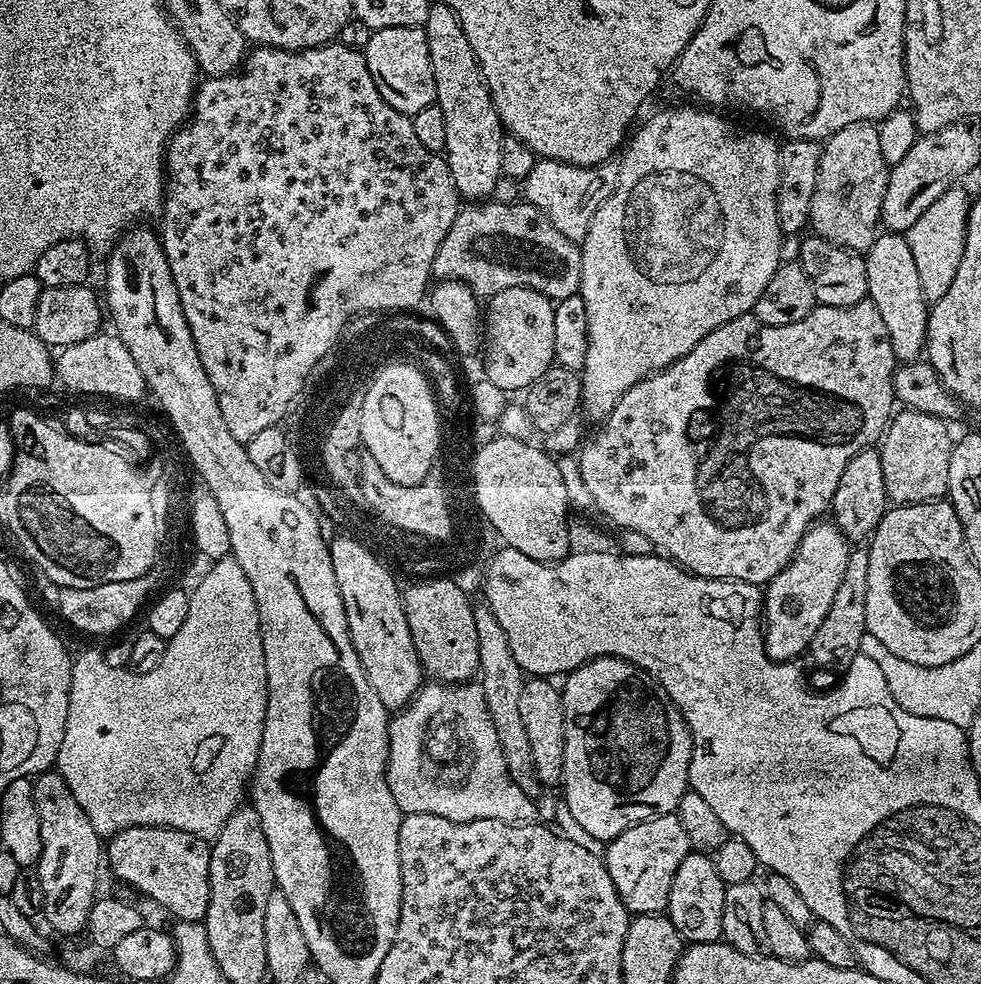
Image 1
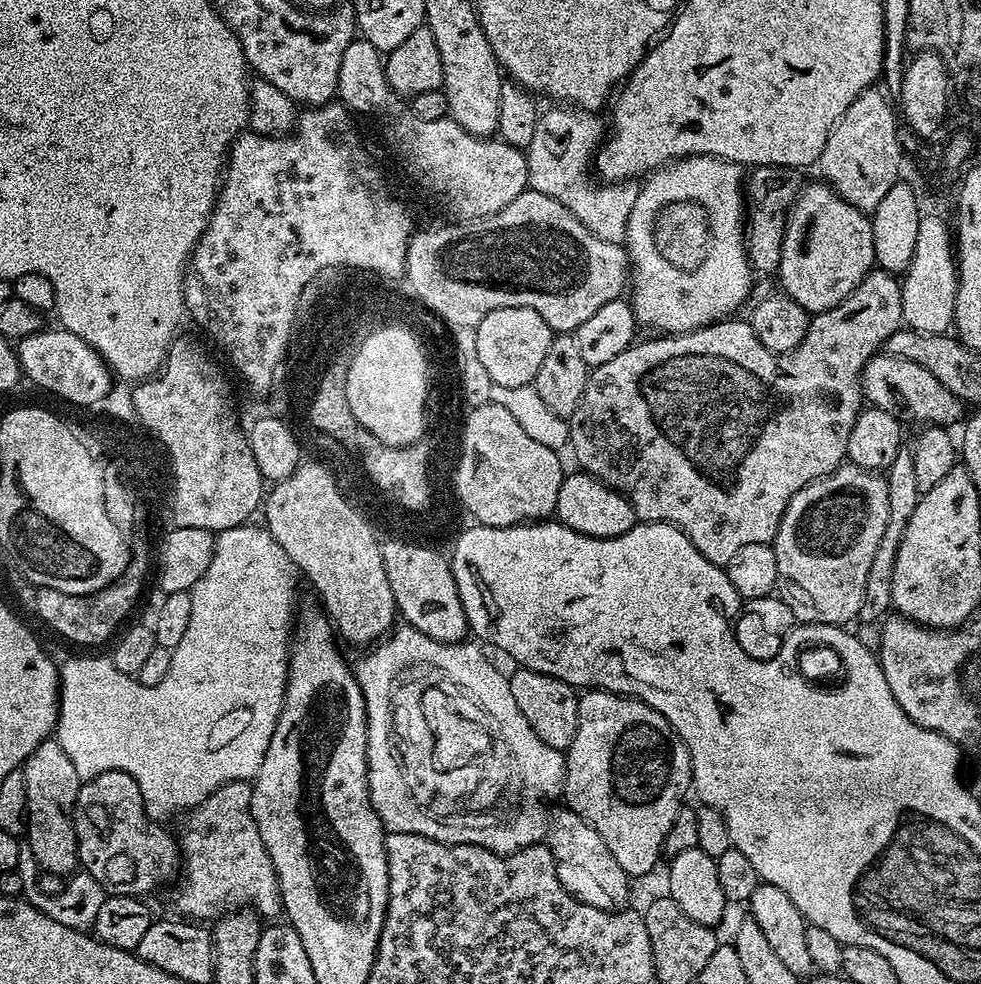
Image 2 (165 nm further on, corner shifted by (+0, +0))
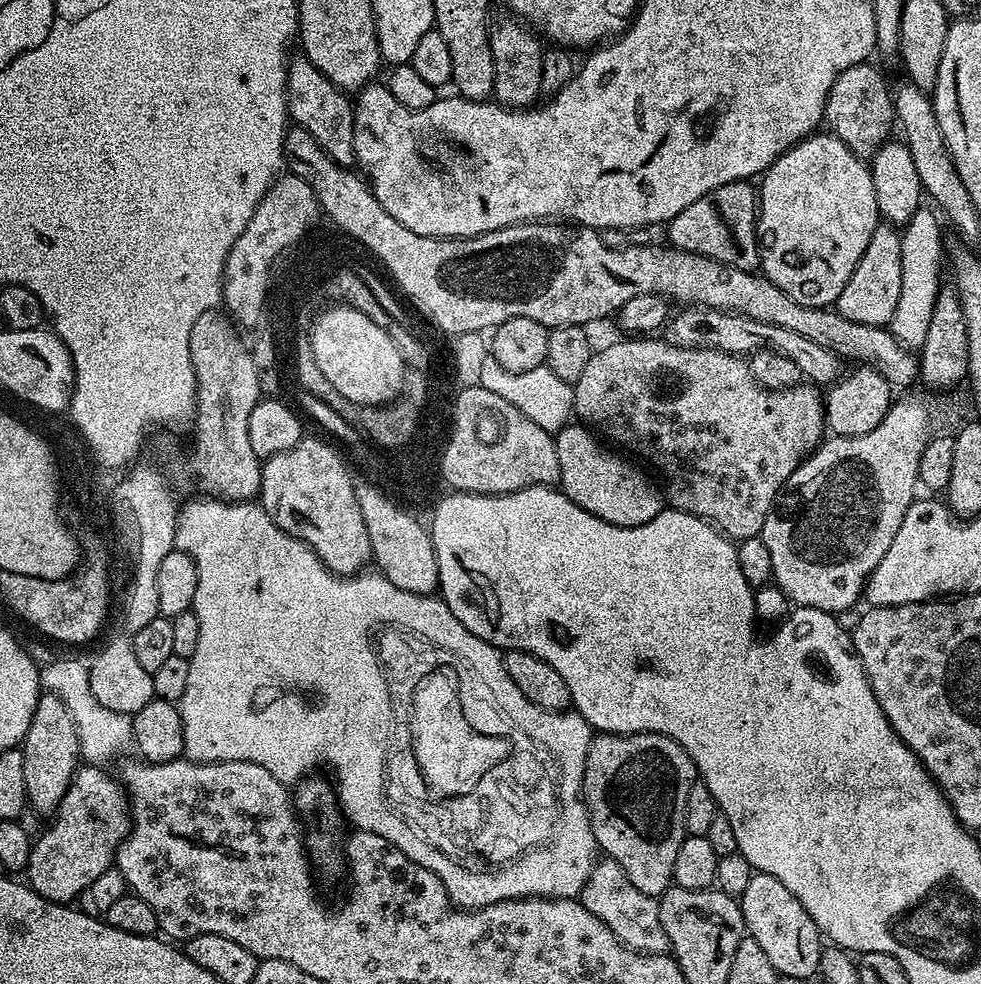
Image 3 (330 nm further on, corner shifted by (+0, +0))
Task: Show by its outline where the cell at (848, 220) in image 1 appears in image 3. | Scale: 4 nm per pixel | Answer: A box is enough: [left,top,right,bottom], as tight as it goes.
[824,62,896,161]

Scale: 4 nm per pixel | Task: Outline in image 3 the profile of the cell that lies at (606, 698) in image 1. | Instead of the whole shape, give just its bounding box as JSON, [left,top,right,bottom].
[582,732,698,897]

